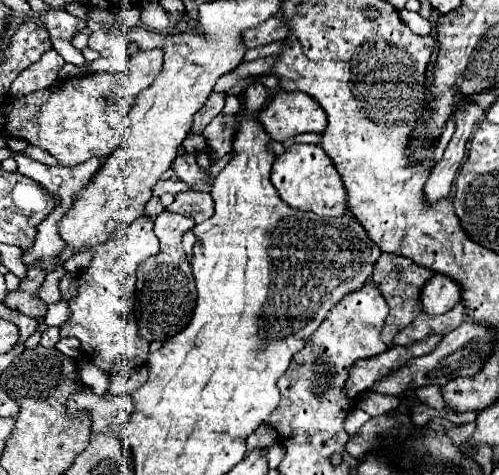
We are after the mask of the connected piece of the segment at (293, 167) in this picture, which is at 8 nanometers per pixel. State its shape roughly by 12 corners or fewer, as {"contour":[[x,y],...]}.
{"contour":[[290,145],[272,165],[284,203],[346,213],[346,189],[320,145]]}

